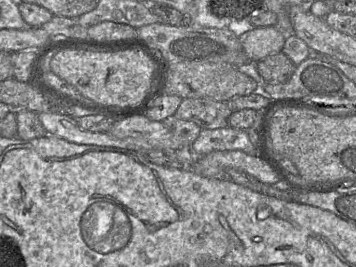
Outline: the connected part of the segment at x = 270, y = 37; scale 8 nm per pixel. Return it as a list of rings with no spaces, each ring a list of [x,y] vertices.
[[[275,26],[258,27],[238,37],[244,52],[251,62],[282,52],[285,36]]]

